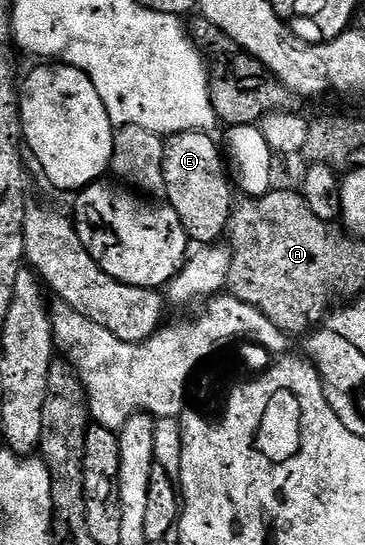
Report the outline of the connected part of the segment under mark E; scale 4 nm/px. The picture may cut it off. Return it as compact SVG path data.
M181 131L178 135L168 136L163 157L163 181L165 182L164 198L169 206L179 213L179 221L183 221L183 229L190 240L197 245L213 245L217 239L226 234L229 218L233 215L235 206L235 187L231 182L230 172L227 170L227 159L217 148L214 136L207 131Z

